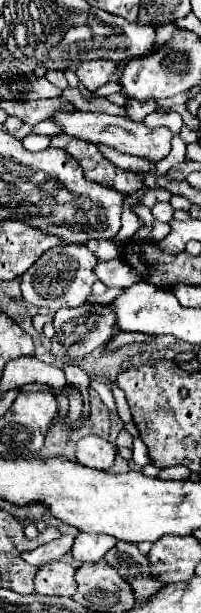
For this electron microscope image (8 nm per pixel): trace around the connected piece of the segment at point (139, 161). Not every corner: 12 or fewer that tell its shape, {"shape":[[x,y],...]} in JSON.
{"shape":[[99,149],[117,167],[127,171],[151,171],[155,163],[145,157],[123,155],[115,149]]}

